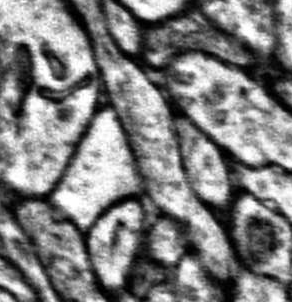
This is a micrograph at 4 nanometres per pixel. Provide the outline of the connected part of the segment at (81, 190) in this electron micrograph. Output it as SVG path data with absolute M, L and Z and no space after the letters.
M118 116L103 117L96 117L91 123L75 152L67 175L61 179L53 195L55 209L62 212L69 221L75 222L84 232L90 231L93 223L116 202L130 199L141 190L141 175L123 119Z

